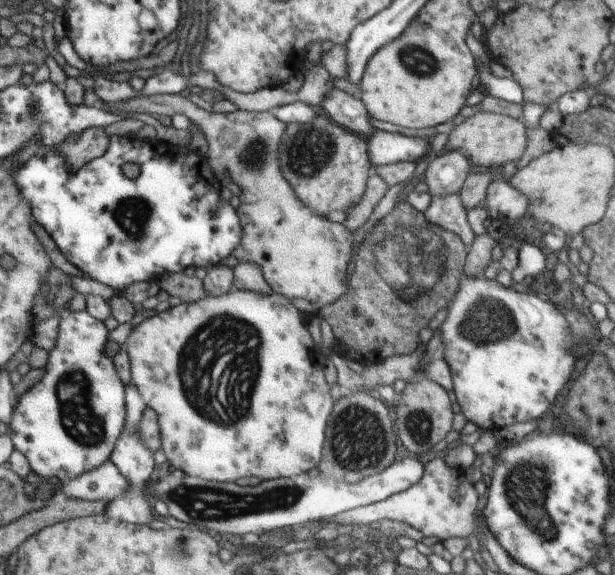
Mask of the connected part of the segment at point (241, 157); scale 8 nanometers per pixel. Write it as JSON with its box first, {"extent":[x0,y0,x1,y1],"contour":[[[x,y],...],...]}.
{"extent":[103,93,353,314],"contour":[[[137,93],[128,102],[103,103],[110,108],[128,113],[157,114],[169,117],[184,114],[206,136],[209,146],[206,156],[210,169],[228,171],[232,181],[239,186],[242,192],[241,203],[237,210],[240,224],[242,224],[242,238],[240,238],[240,244],[234,248],[232,256],[237,258],[240,263],[256,262],[273,293],[282,294],[288,298],[292,305],[304,314],[306,312],[308,314],[319,313],[323,307],[326,307],[326,304],[332,304],[344,296],[346,278],[348,278],[346,270],[353,248],[353,234],[343,224],[332,222],[326,216],[304,206],[302,200],[299,200],[296,192],[292,190],[290,182],[282,175],[282,168],[278,162],[278,146],[282,142],[284,130],[288,128],[286,123],[280,122],[272,112],[246,112],[246,110],[238,110],[231,114],[206,112],[184,95],[176,94],[145,96],[143,93]]]}

